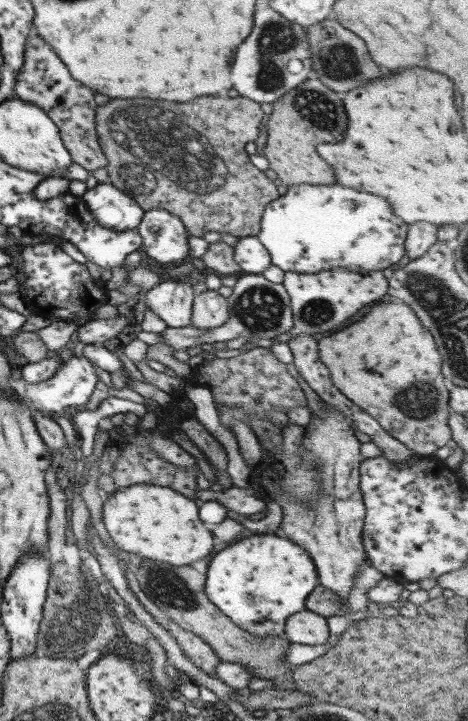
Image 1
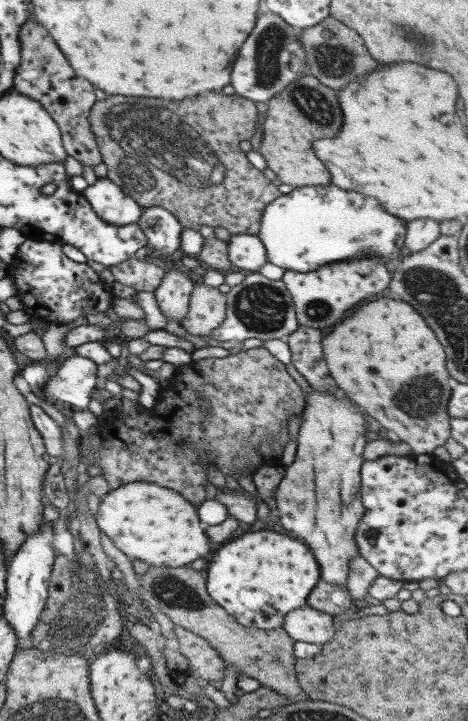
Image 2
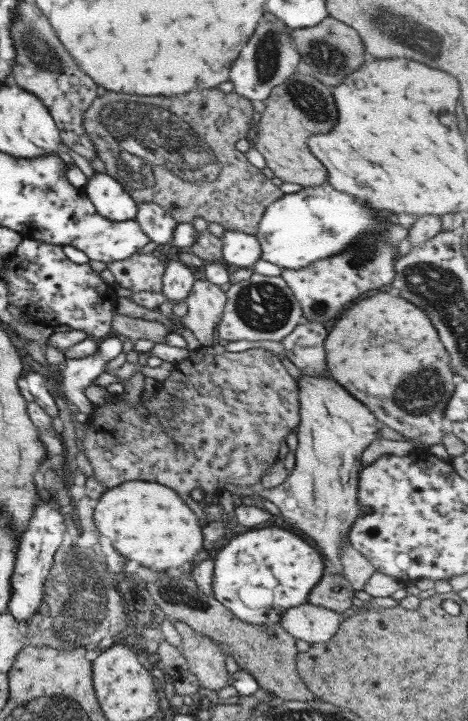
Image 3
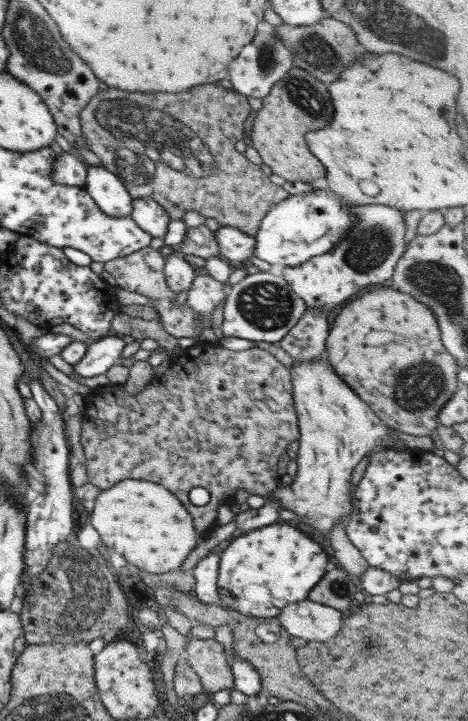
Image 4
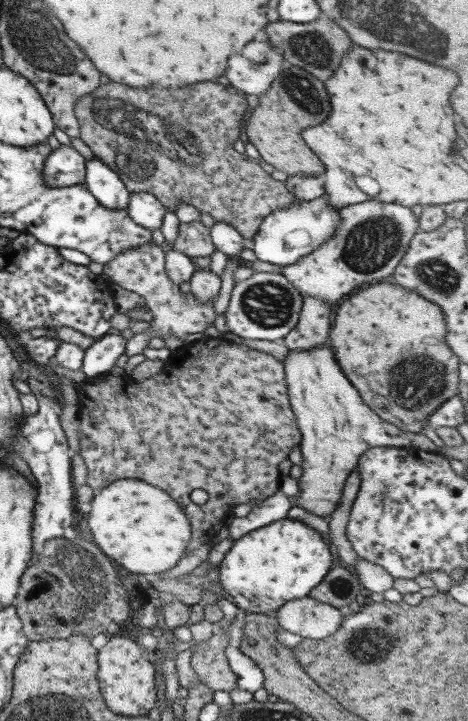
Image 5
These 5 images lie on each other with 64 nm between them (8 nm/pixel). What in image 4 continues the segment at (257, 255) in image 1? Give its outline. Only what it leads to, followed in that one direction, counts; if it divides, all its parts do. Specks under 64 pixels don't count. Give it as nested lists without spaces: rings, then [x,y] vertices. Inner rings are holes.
[[[220,226],[214,231],[218,254],[227,262],[241,264],[253,254],[255,239],[236,228]]]

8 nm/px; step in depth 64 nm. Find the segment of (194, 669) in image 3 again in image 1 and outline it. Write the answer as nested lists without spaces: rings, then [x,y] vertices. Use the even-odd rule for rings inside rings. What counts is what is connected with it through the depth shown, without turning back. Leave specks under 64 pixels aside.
[[[168,618],[168,633],[174,638],[181,652],[187,657],[187,660],[208,674],[211,678],[216,677],[216,666],[221,660],[212,651],[212,648],[192,632],[183,630]]]

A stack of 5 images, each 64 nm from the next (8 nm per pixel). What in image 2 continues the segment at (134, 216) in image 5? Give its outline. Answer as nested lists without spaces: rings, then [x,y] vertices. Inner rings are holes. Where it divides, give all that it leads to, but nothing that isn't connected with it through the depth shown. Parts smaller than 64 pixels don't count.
[[[143,207],[141,217],[136,223],[143,231],[149,246],[149,253],[161,258],[169,256],[171,259],[181,256],[179,246],[180,230],[183,228],[167,209],[163,207]]]

